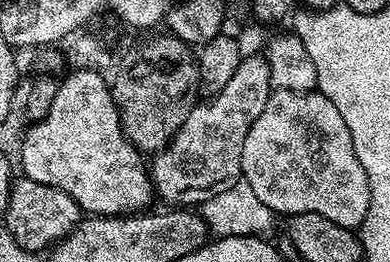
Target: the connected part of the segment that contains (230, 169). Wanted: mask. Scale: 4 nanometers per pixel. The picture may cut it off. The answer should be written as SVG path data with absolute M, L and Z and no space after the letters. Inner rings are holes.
M262 54L244 57L225 89L206 101L196 102L189 117L185 117L185 125L177 129L163 150L154 152L155 160L149 163L154 194L172 208L195 209L234 186L243 173L241 149L245 149L245 133L261 117L272 90L266 58Z

